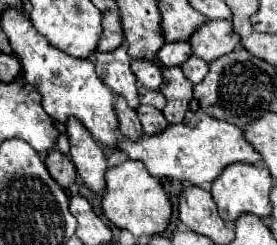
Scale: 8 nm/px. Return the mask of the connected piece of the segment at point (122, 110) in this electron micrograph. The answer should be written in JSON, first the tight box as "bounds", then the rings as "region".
{"bounds":[116,95,142,139],"region":[[[118,95],[118,101],[116,101],[116,115],[118,115],[120,131],[122,131],[124,137],[128,137],[128,139],[138,139],[138,137],[142,135],[140,119],[138,119],[136,111],[126,105],[126,99],[122,99],[122,95]]]}

